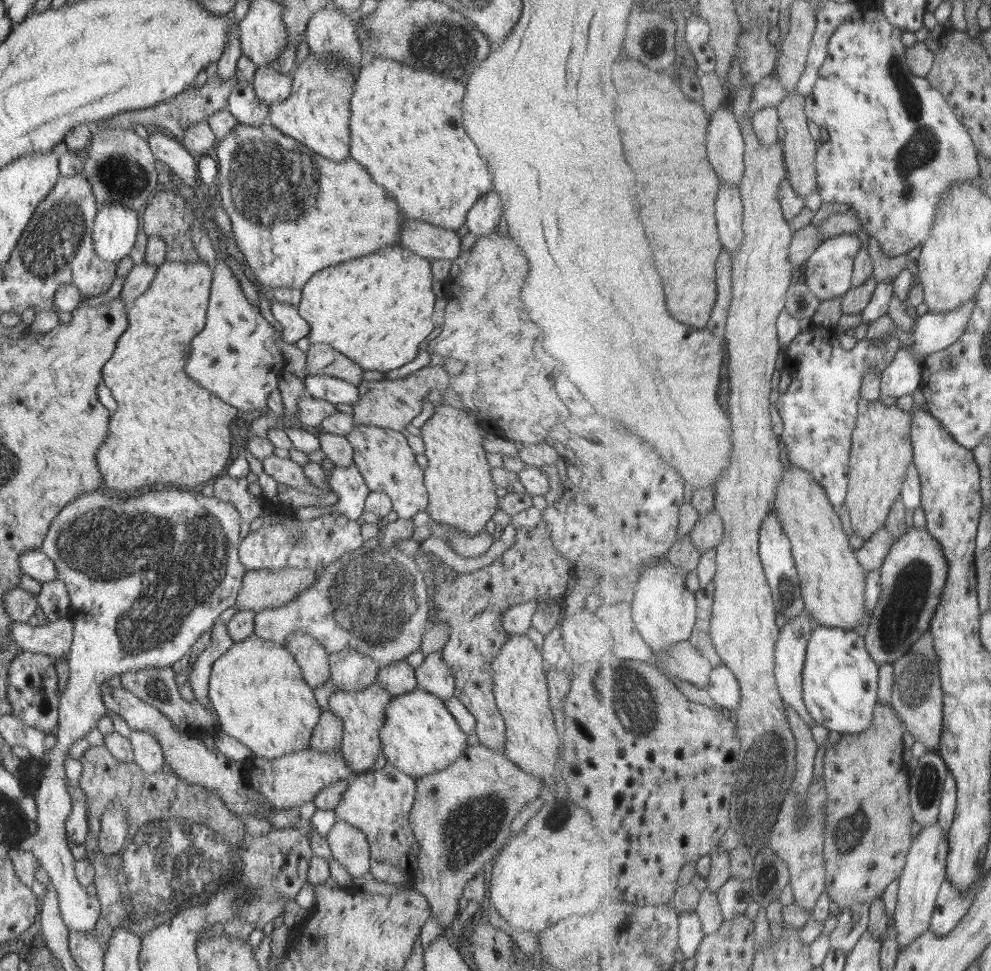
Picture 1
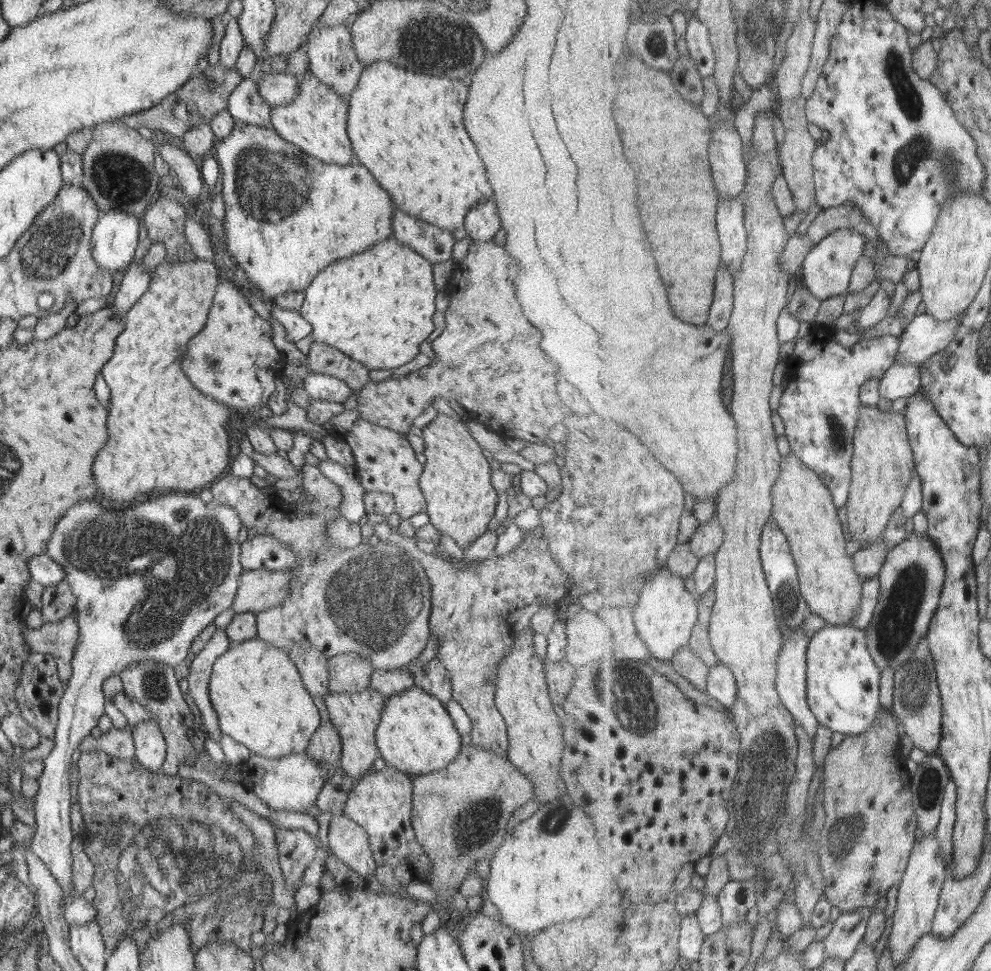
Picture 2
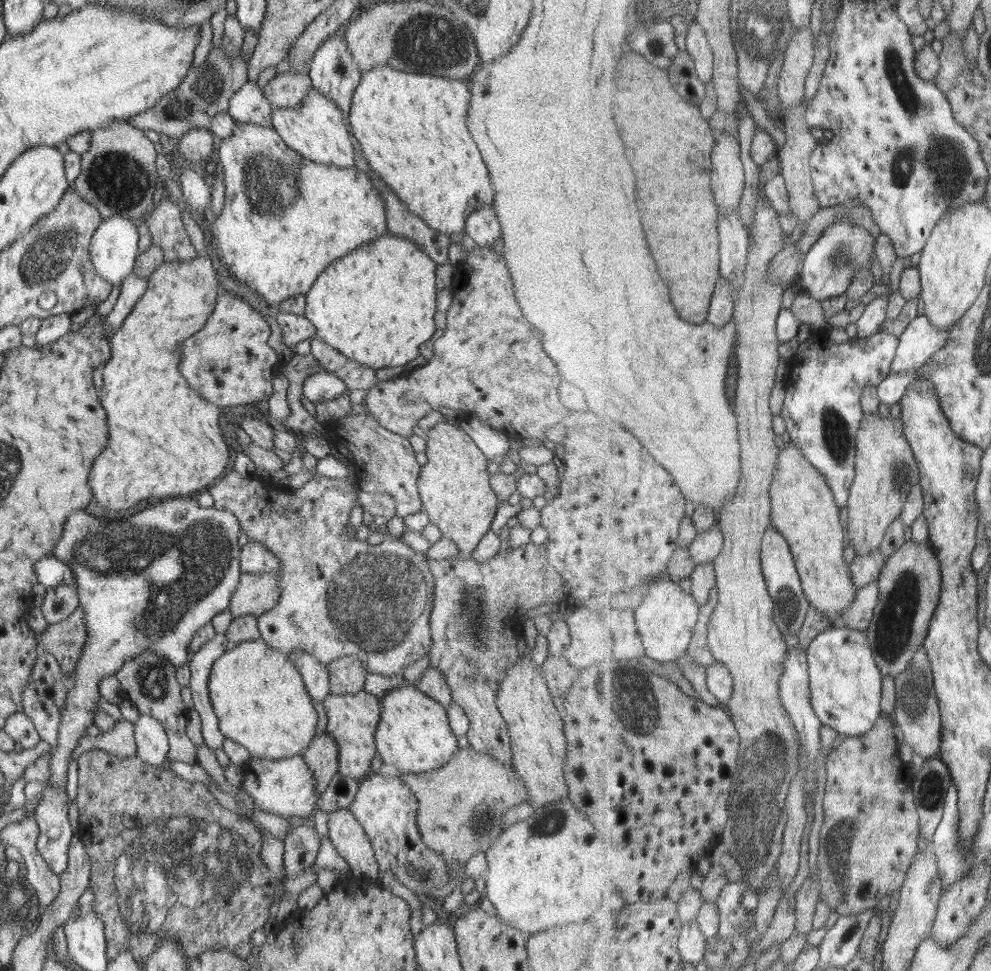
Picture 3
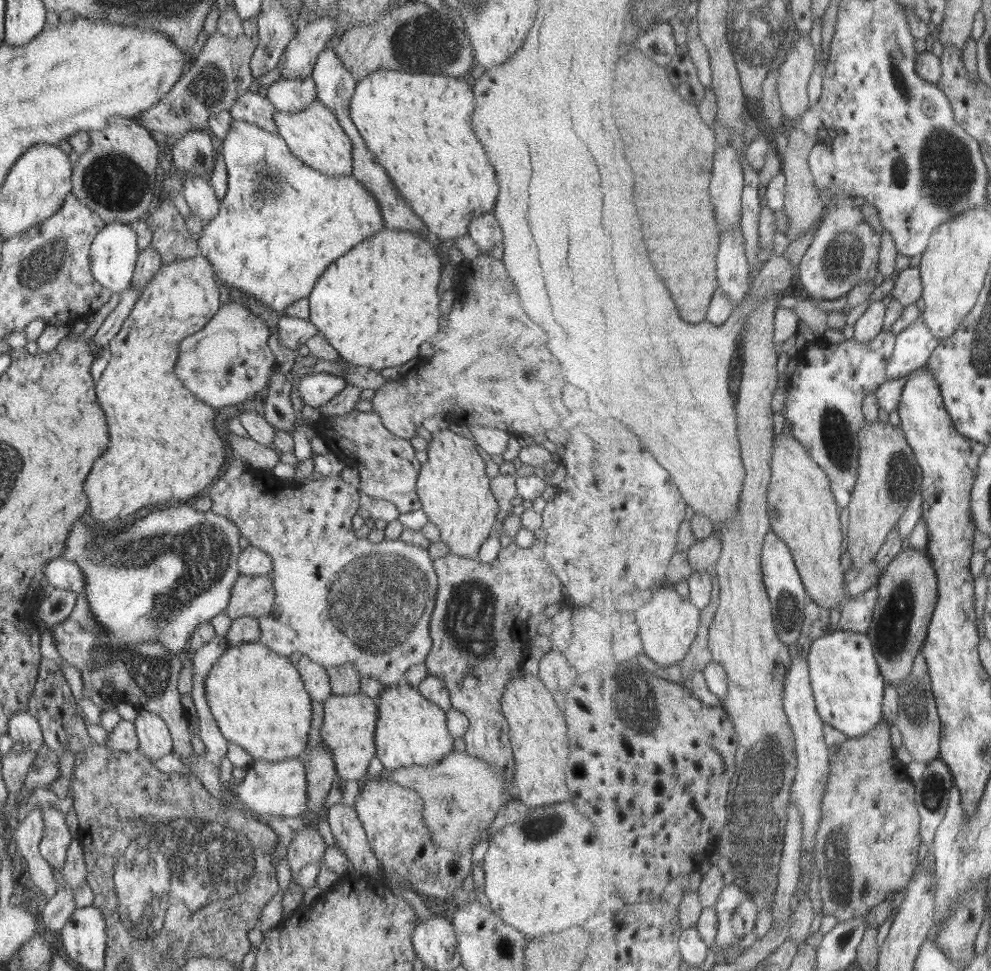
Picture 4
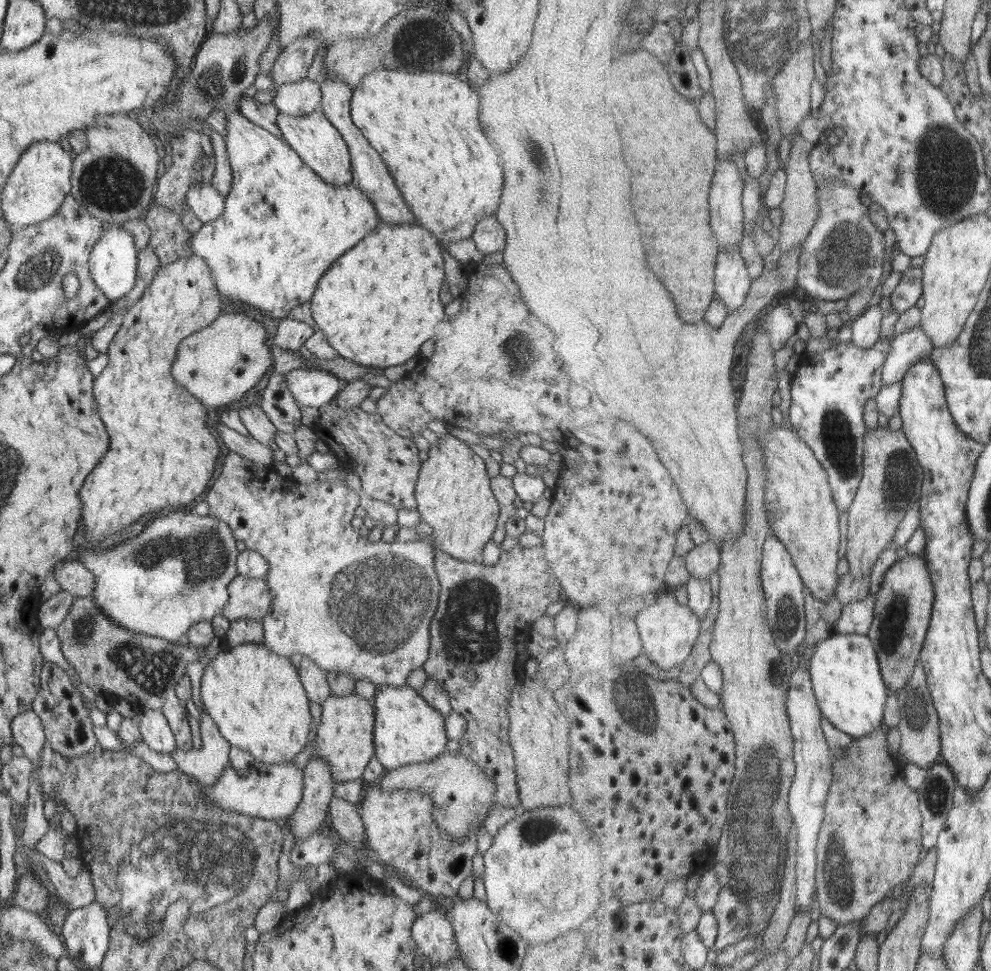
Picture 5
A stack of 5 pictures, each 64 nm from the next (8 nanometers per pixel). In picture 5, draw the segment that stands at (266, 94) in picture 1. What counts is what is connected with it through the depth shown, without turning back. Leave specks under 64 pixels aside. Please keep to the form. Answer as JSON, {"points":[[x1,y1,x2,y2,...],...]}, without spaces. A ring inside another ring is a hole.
{"points":[[307,78,277,85,271,91,271,97,278,113,298,117,315,111,321,104,318,81]]}

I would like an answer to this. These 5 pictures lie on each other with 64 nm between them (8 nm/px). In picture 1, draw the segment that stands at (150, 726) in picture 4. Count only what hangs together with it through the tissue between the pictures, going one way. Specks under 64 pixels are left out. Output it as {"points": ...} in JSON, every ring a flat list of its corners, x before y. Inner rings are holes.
{"points":[[131,731,128,740,132,748,133,761,143,772,151,774,162,768,163,748,151,732]]}

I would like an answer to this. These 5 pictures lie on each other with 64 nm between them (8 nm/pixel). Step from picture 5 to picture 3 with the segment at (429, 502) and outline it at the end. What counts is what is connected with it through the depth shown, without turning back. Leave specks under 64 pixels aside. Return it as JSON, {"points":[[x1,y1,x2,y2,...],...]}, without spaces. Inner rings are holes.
{"points":[[440,421,432,429,425,432,425,456,427,463,420,469,416,482,422,510,428,521,435,524,441,532,441,538,451,540,460,551,461,556,469,556,489,529,491,520,498,508,498,500,489,486,487,465,489,459,475,446,471,438,458,426]]}

